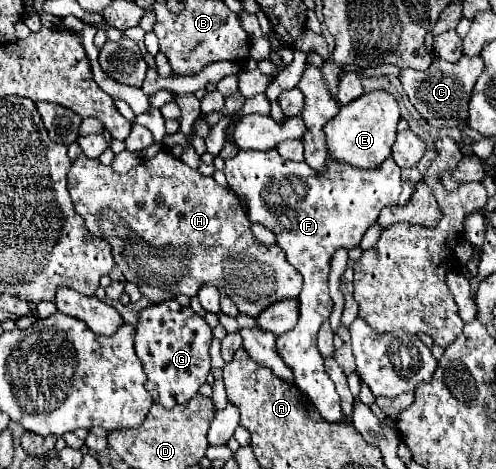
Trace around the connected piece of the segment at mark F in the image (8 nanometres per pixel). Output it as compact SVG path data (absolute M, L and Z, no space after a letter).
M237 147L237 155L233 159L225 161L225 175L227 175L229 187L237 195L247 197L249 219L255 223L261 223L263 227L267 227L269 231L275 233L277 245L285 251L287 261L303 275L305 283L303 283L303 291L299 295L299 323L291 331L277 337L277 351L283 357L283 361L293 369L295 385L305 395L309 395L309 399L313 401L313 405L317 407L321 417L327 419L329 423L341 423L343 413L341 413L341 405L339 405L339 395L337 395L331 379L325 375L323 357L317 351L317 331L319 331L321 323L329 319L331 309L333 309L333 301L331 301L329 289L327 289L327 275L329 275L329 267L331 267L331 257L339 247L351 249L351 247L359 245L359 241L365 235L365 231L369 229L369 225L377 221L381 209L397 203L397 199L401 195L401 169L393 163L391 157L383 161L383 167L379 167L379 171L339 167L335 163L335 159L327 159L327 171L315 173L315 169L311 169L305 161L301 161L301 163L287 161L275 149L271 149L271 151L243 151Z

